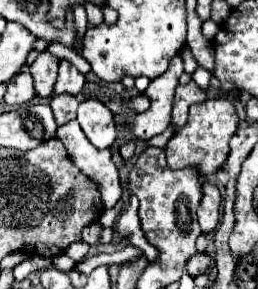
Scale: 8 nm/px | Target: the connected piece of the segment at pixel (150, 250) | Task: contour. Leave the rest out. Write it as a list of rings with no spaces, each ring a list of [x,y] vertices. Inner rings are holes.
[[[130,195],[128,197],[128,205],[126,209],[120,213],[120,217],[116,219],[116,225],[114,225],[114,231],[118,235],[122,235],[124,239],[128,239],[134,247],[142,249],[144,255],[150,259],[150,263],[158,261],[160,259],[160,251],[146,241],[142,229],[140,229],[140,219],[138,219],[138,197]]]

